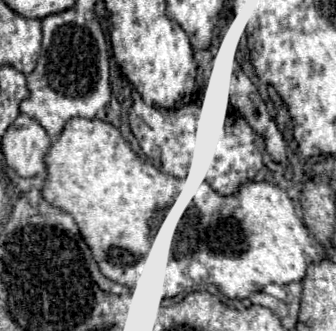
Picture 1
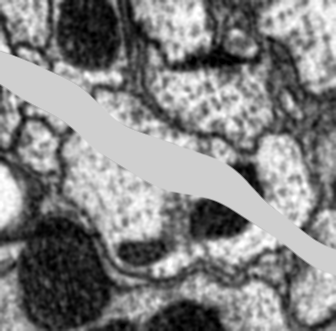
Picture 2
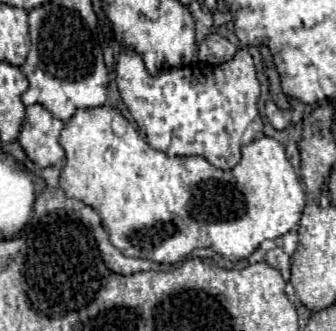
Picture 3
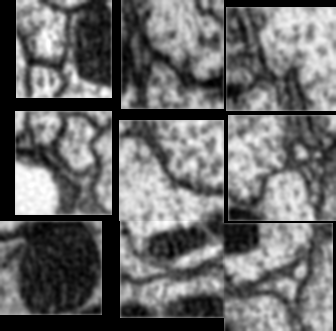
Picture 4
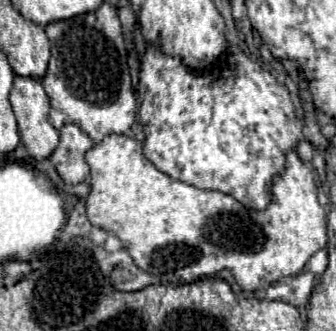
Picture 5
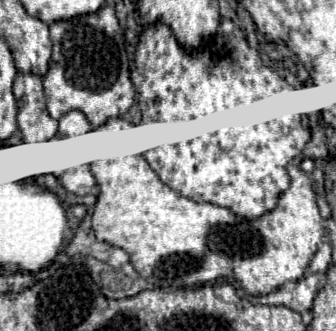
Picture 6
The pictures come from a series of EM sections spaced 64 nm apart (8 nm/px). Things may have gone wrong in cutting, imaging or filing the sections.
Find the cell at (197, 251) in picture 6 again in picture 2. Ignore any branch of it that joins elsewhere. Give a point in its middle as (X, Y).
(144, 218)

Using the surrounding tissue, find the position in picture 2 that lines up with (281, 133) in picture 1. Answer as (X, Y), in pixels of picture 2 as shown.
(285, 82)

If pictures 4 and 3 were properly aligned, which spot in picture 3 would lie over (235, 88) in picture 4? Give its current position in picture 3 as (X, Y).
(212, 59)

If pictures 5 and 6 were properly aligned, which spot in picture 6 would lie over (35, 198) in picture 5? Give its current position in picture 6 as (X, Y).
(35, 211)

